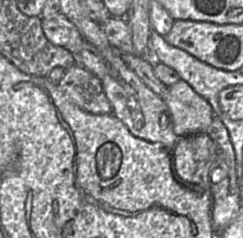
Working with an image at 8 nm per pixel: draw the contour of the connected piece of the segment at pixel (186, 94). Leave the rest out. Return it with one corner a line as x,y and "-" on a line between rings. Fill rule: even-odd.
179,79
167,87
161,98
168,108
173,131
179,138
207,132
214,117
212,107
187,82

